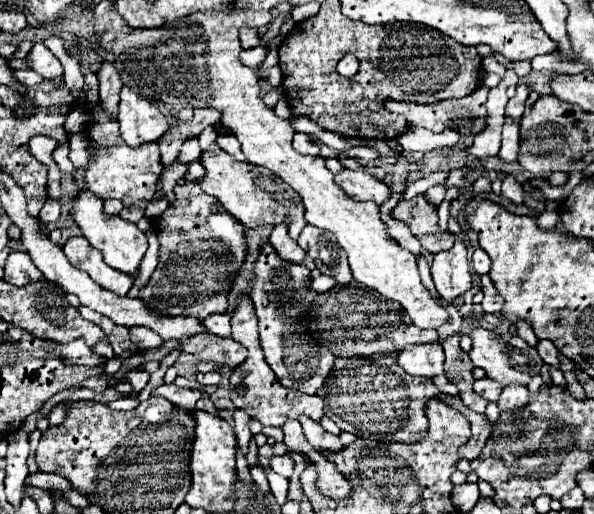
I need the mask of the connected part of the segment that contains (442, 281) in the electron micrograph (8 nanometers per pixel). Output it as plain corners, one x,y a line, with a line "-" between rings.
455,240
451,250
435,254
431,264
431,276
437,294
447,302
453,302
453,298
467,292
471,288
471,268
465,244

